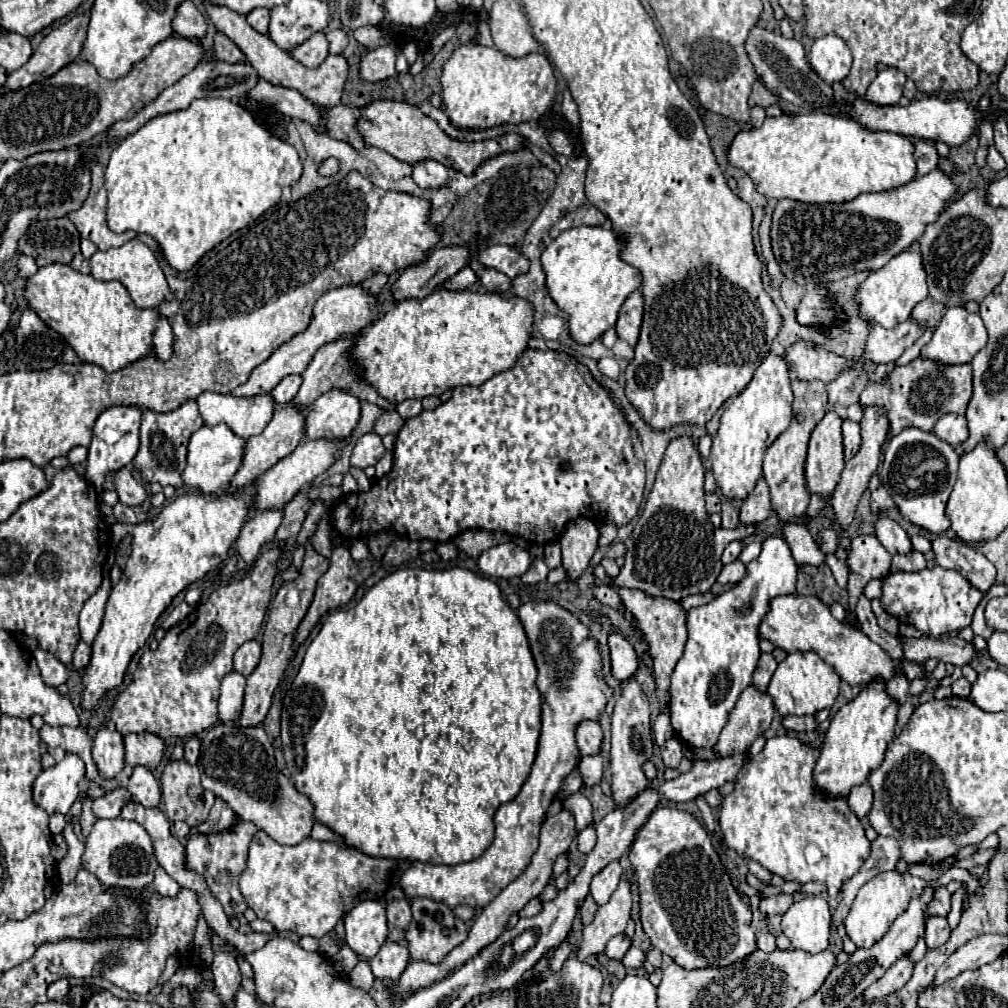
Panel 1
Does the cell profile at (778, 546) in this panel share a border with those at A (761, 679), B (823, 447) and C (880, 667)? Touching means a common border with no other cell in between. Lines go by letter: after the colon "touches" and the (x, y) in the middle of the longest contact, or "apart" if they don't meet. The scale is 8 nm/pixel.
A: touches (755, 667)
B: apart
C: touches (770, 609)

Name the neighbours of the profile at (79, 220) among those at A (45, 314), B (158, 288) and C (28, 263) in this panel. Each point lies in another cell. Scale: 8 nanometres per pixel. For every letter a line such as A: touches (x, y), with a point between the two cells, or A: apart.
A: apart
B: touches (117, 246)
C: apart

